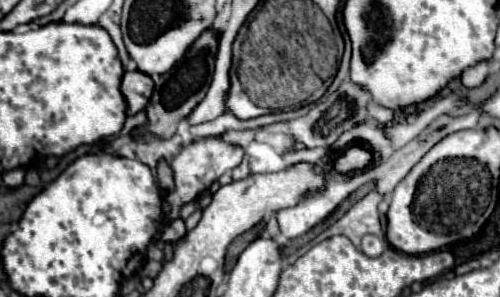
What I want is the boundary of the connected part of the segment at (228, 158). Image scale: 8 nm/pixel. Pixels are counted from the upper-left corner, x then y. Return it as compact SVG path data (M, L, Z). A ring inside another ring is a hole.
M207 137L199 139L187 147L183 147L173 159L171 159L171 171L175 179L175 191L165 195L163 201L163 215L167 221L175 221L183 209L183 205L195 201L195 197L209 189L225 171L233 171L243 159L243 149L241 147L231 147L229 143L217 139L217 137Z

